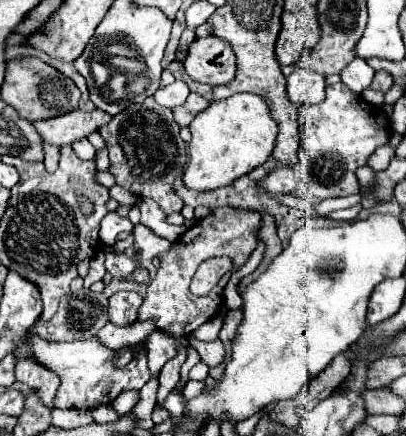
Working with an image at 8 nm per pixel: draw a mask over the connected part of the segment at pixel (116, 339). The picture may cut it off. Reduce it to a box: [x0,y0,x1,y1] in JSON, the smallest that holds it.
[98,321,154,349]

